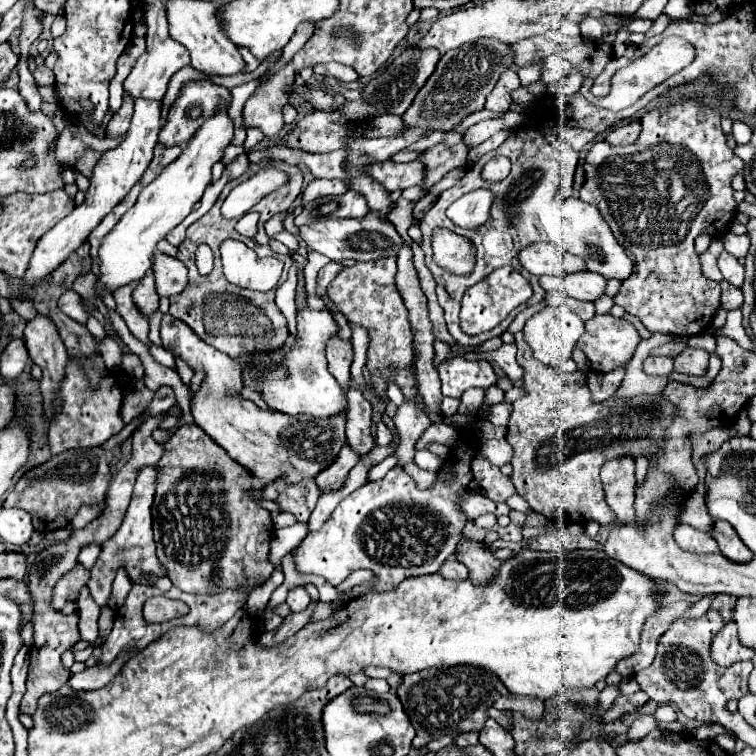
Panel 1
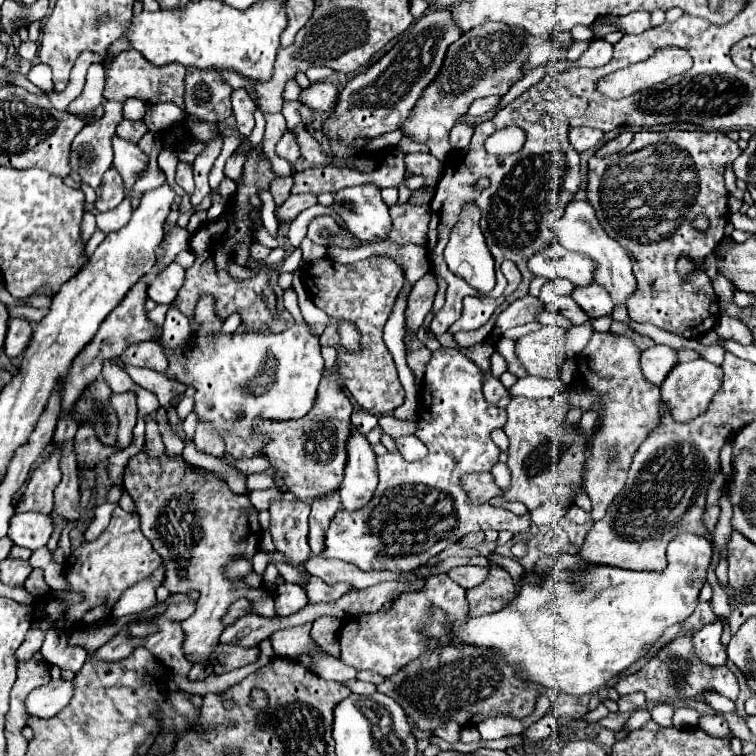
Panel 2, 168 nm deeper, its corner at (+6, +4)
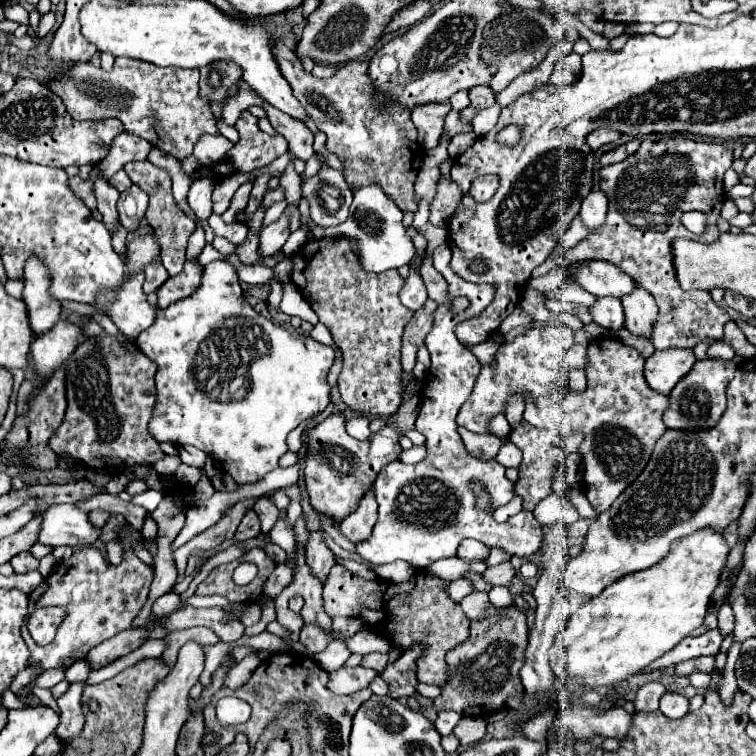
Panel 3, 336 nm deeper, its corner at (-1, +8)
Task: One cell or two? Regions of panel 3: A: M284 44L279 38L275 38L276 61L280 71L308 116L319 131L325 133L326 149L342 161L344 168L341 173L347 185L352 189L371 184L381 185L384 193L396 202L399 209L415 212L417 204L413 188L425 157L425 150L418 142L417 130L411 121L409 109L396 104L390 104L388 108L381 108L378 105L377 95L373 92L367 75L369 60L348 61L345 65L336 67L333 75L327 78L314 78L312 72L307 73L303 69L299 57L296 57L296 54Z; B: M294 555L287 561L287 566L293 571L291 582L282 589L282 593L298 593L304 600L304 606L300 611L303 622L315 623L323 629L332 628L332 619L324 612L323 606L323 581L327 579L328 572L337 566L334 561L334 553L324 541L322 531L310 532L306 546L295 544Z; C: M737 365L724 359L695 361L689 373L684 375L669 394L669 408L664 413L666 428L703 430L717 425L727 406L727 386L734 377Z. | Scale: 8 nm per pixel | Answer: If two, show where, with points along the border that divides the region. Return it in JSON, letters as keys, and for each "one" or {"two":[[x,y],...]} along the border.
{"A":"one","B":{"two":[[305,546],[307,564],[322,582]]},"C":"one"}

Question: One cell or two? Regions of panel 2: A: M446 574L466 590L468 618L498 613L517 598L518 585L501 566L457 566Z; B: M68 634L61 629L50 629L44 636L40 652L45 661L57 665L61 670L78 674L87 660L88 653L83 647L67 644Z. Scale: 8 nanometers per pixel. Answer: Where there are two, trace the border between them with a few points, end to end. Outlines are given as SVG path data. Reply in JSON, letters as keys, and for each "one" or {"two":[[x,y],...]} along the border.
{"A":{"two":[[489,568],[489,572],[482,583],[466,590]]},"B":"one"}

